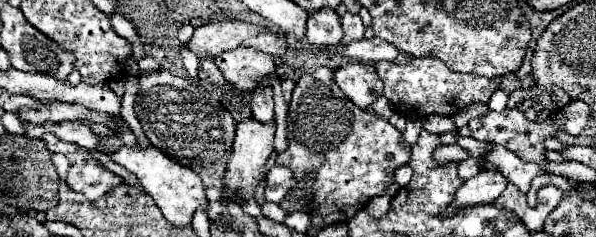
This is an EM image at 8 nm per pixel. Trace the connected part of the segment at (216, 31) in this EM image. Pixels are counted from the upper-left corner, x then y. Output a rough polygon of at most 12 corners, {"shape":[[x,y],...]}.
{"shape":[[248,22],[198,26],[186,48],[202,60],[238,46],[286,52],[274,30]]}

